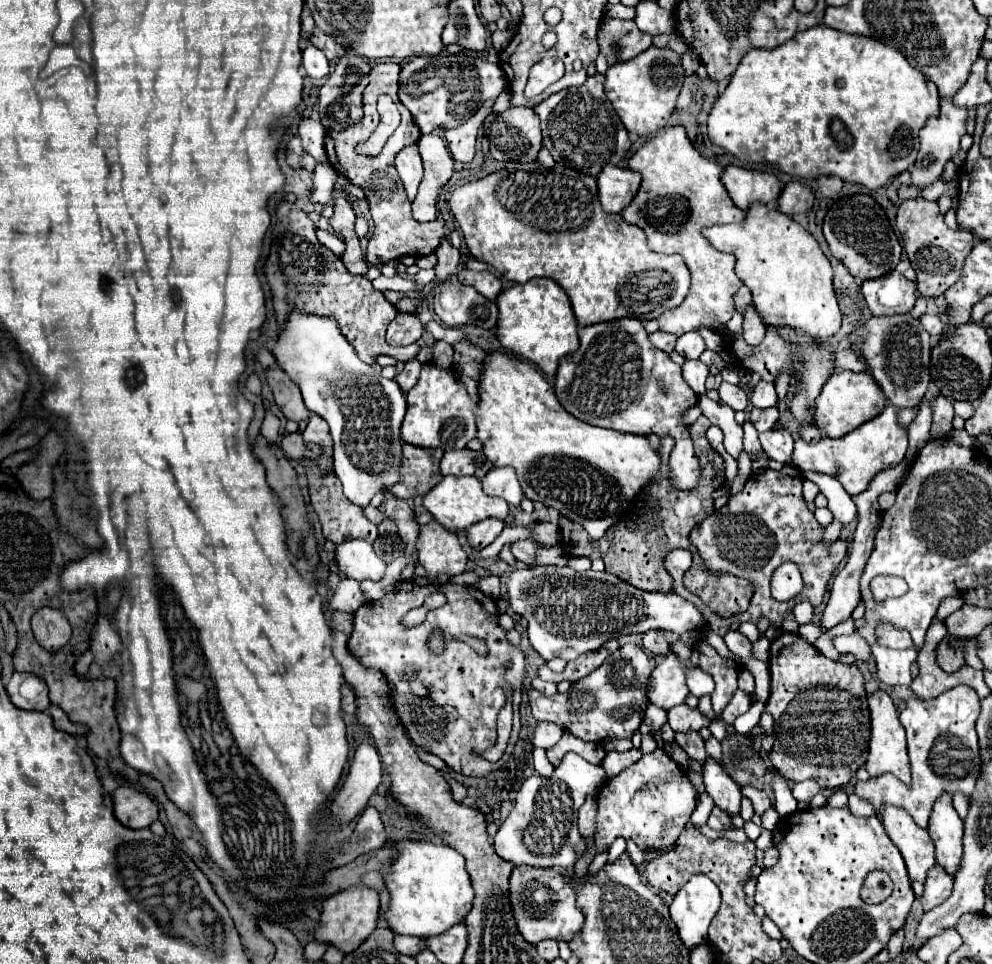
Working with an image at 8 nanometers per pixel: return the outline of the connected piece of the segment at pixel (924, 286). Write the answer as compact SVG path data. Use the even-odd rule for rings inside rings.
M924 197L908 199L898 207L896 215L898 231L902 235L904 251L910 257L912 269L916 271L916 283L918 291L924 297L936 297L942 295L950 285L956 283L960 277L960 269L964 265L966 255L974 247L974 235L966 231L952 231L946 227L942 213L938 211L936 201L926 201Z

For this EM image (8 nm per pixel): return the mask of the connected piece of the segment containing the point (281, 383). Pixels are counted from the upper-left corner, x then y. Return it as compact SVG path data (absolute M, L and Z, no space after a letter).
M268 369L266 371L266 381L274 393L274 401L280 407L280 411L284 413L284 417L288 421L296 421L298 425L302 425L304 421L310 419L310 411L306 409L300 389L296 387L296 383L292 379L288 379L288 375L280 369Z

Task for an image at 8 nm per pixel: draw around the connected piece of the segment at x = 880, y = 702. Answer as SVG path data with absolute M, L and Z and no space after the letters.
M878 689L876 693L872 693L868 697L868 707L870 707L872 729L870 729L870 753L868 753L868 761L864 765L866 771L870 775L894 773L900 781L910 783L910 763L908 763L908 753L906 753L906 735L904 735L904 727L898 721L898 713L896 713L896 705L894 705L892 697L884 689Z

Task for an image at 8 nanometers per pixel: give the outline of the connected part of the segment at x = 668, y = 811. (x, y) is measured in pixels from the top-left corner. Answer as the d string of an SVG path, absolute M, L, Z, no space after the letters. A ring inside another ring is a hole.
M654 749L652 753L642 755L640 761L624 769L612 781L608 779L598 791L596 853L608 851L618 837L632 839L642 851L666 851L676 843L694 809L696 791L686 773L664 753L664 749ZM646 787L652 787L654 793L642 793Z

